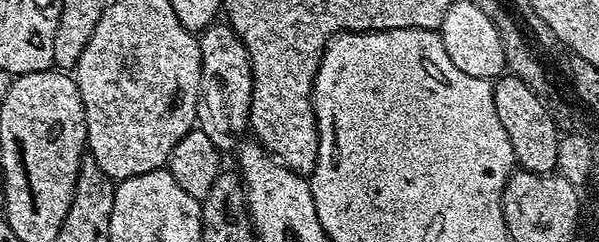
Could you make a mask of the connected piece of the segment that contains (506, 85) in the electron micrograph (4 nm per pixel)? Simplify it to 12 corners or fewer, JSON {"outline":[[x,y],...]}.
{"outline":[[523,79],[492,82],[495,115],[522,170],[552,174],[554,114]]}

